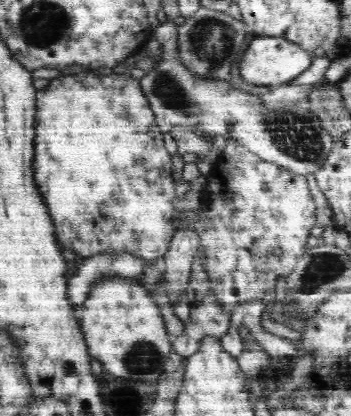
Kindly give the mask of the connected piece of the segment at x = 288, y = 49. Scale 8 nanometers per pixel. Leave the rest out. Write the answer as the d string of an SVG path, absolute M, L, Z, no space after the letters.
M255 36L244 52L242 61L239 63L240 75L244 81L247 81L247 84L259 86L291 81L297 75L301 75L301 72L307 70L314 59L308 51L285 38Z

